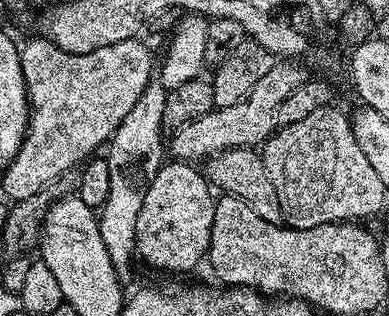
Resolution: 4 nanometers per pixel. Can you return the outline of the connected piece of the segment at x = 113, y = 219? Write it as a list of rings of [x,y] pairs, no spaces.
[[[154,65],[146,89],[122,119],[122,125],[112,135],[106,149],[110,190],[106,201],[98,208],[98,218],[102,245],[106,245],[106,253],[110,255],[110,261],[120,273],[124,273],[136,255],[138,213],[142,213],[146,187],[157,175],[166,157],[166,143],[165,140],[163,143],[162,135],[164,135],[163,117],[167,95],[168,90],[162,84],[160,68]]]

